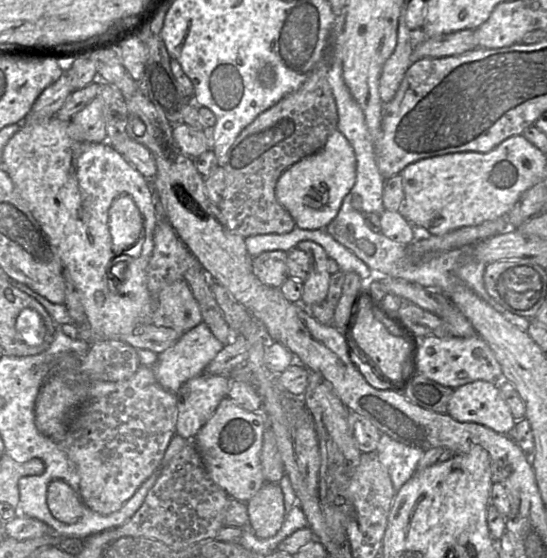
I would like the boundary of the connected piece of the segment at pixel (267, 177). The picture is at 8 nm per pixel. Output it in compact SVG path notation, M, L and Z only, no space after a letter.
M326 53L299 89L259 114L242 130L228 150L223 166L225 187L222 200L217 207L221 215L221 223L231 233L246 238L259 234L284 234L295 228L293 218L277 201L275 186L280 175L287 168L319 151L325 145L328 136L337 130L338 115L332 90L327 81L328 70L328 53Z

